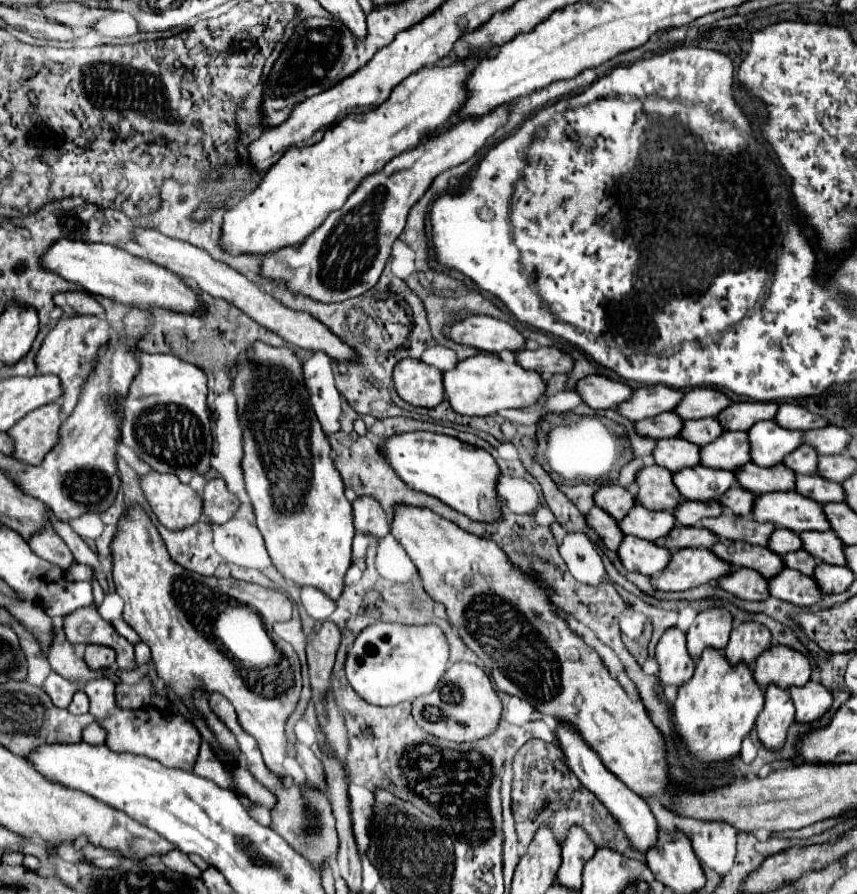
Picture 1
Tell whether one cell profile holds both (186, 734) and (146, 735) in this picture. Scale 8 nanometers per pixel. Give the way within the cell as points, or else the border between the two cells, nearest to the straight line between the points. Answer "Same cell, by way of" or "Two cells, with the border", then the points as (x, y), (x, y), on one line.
Same cell, by way of (182, 746), (155, 752)

